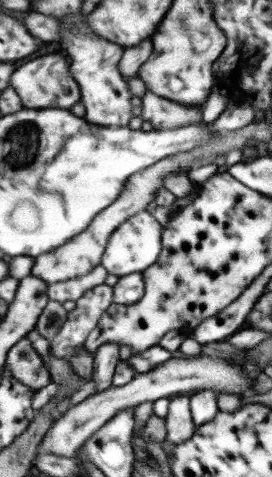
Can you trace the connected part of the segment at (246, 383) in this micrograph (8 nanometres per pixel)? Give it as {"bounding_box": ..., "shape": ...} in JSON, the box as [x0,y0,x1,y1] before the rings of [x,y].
{"bounding_box":[40,355,254,459],"shape":[[[176,355],[157,370],[150,373],[136,373],[133,380],[126,385],[112,386],[107,391],[88,396],[79,404],[70,407],[54,422],[40,444],[46,448],[47,453],[77,459],[77,450],[124,409],[141,407],[146,401],[156,401],[162,397],[171,399],[178,395],[193,394],[206,389],[214,389],[224,394],[235,394],[242,399],[254,393],[252,382],[253,380],[248,379],[248,375],[242,369],[230,365],[228,360],[212,359],[212,357],[202,355],[195,358]]]}

